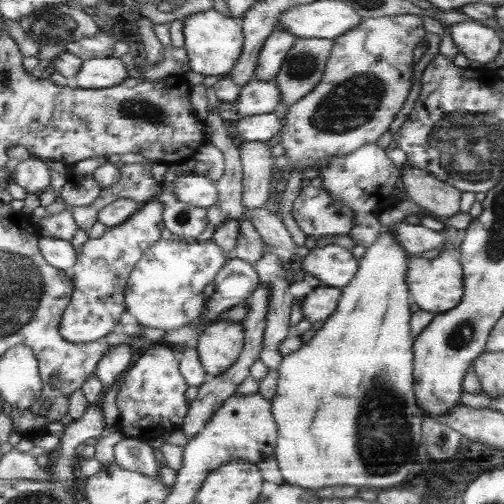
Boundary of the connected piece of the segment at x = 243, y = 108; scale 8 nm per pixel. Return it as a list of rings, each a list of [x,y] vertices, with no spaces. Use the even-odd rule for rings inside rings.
[[[251,79],[239,89],[235,102],[238,116],[251,116],[273,113],[280,103],[280,96],[273,80]]]

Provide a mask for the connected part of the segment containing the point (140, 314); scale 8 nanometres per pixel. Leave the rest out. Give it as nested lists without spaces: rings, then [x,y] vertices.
[[[160,238],[135,266],[127,287],[127,311],[143,327],[177,330],[195,323],[205,309],[203,288],[226,263],[224,252],[211,239],[202,243]]]

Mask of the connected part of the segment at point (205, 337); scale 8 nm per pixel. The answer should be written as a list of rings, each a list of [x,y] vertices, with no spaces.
[[[217,319],[213,324],[209,324],[199,336],[197,336],[196,353],[200,360],[203,370],[207,377],[217,376],[237,360],[241,352],[241,344],[245,344],[245,335],[243,334],[242,326],[235,322]]]

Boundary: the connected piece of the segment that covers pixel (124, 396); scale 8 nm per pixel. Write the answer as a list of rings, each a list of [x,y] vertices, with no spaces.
[[[161,342],[159,345],[156,345],[156,343],[151,344],[126,372],[117,393],[118,430],[123,431],[127,437],[137,437],[145,441],[158,442],[160,438],[173,433],[176,429],[181,429],[189,412],[189,406],[191,406],[191,402],[187,402],[187,396],[185,396],[189,386],[190,383],[186,381],[180,369],[180,359],[177,359],[170,345]]]

